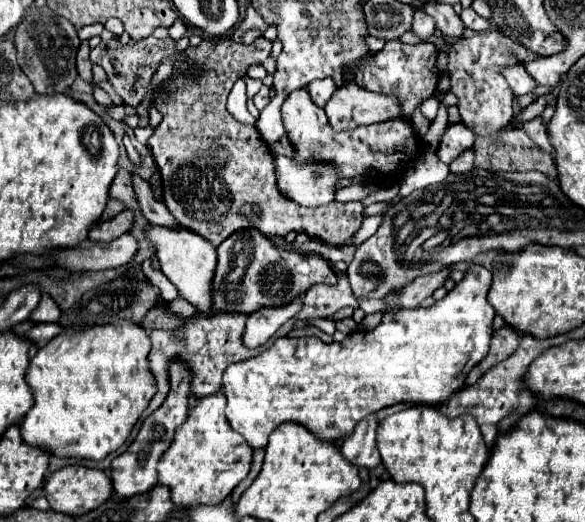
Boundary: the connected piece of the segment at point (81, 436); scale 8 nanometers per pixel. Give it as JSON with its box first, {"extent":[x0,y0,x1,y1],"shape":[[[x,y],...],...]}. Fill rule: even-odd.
{"extent":[21,321,155,459],"shape":[[[127,321],[123,325],[113,325],[113,323],[107,323],[107,325],[99,325],[99,327],[89,327],[89,329],[83,329],[83,331],[63,331],[59,333],[57,337],[53,337],[43,349],[39,349],[39,353],[31,359],[29,367],[27,367],[27,383],[33,391],[33,397],[35,397],[35,405],[29,409],[29,413],[25,415],[25,421],[21,425],[21,437],[25,443],[31,443],[31,445],[37,445],[37,447],[49,447],[49,451],[57,457],[75,457],[75,459],[103,459],[107,457],[109,453],[117,451],[125,439],[129,437],[133,425],[137,423],[139,415],[145,411],[145,407],[149,405],[153,393],[155,393],[155,381],[153,381],[153,373],[149,369],[149,361],[147,361],[147,355],[149,355],[149,349],[151,349],[151,339],[149,335],[145,333],[143,327]]]}

